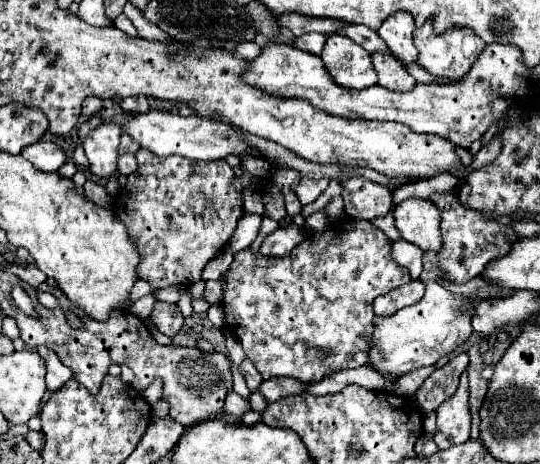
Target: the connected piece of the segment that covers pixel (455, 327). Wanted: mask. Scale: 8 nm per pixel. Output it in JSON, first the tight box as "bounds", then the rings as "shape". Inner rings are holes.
{"bounds":[368,282,478,378],"shape":[[[438,282],[426,284],[426,294],[420,302],[398,310],[392,316],[376,316],[368,340],[368,366],[378,374],[400,378],[420,366],[432,366],[442,356],[454,352],[472,334],[470,304],[478,300],[454,296]]]}

